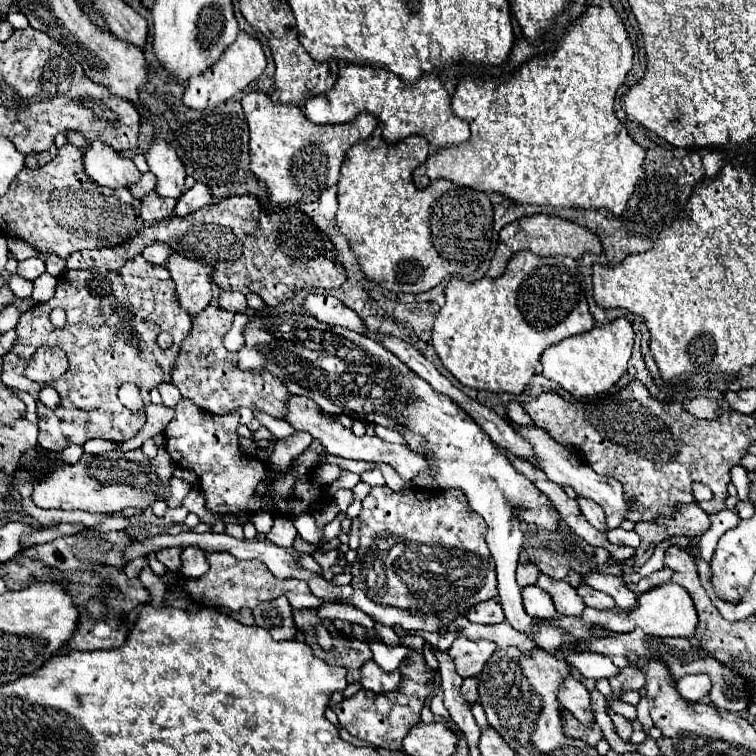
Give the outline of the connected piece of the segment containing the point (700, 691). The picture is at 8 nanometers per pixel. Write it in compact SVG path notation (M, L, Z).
M686 675L684 679L676 681L676 689L680 697L688 703L698 703L710 691L708 675Z

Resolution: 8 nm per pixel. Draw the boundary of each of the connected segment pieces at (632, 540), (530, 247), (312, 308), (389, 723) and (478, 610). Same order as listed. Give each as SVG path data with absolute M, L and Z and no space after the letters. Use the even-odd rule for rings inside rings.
M622 527L608 531L608 539L610 539L612 543L628 545L628 547L634 547L634 549L640 545L640 537L638 537L638 533L636 533L636 531L624 531Z
M532 215L532 217L522 217L510 225L506 225L502 231L500 231L500 241L498 241L498 249L496 249L496 255L490 263L490 269L488 269L488 277L490 279L496 279L504 273L508 261L512 255L520 253L520 251L530 251L534 255L542 255L542 257L554 257L554 255L568 255L576 261L582 259L584 253L596 253L600 255L602 253L602 245L600 245L600 239L572 223L572 221L564 221L564 219L558 219L558 217L550 217L550 215Z
M310 293L304 299L304 311L310 313L312 317L318 317L324 323L340 325L340 327L352 329L356 333L366 333L366 327L360 321L360 317L352 309L348 309L342 301L338 301L336 297Z
M412 653L410 665L408 667L400 665L400 671L404 675L404 681L396 691L376 695L372 691L360 689L356 695L352 695L350 699L344 699L336 707L338 721L348 733L358 737L360 741L368 741L368 743L382 747L382 749L400 749L402 739L408 733L408 729L414 727L416 723L420 723L420 711L426 705L428 697L436 695L436 689L430 689L426 685L428 679L434 677L434 673L424 669L424 657L422 655Z
M496 597L488 599L488 601L482 601L482 603L476 603L474 607L470 607L468 613L466 613L466 617L472 623L482 623L482 625L502 623L504 621L504 613L502 613L500 601Z

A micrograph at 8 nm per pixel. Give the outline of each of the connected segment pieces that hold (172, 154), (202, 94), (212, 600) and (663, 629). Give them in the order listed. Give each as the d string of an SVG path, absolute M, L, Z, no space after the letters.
M154 137L152 143L148 145L144 157L146 157L150 171L158 179L156 193L162 197L178 199L182 195L182 185L184 185L186 173L184 173L184 165L180 163L176 151L172 151L172 145L168 145L160 137Z
M240 33L236 43L232 43L232 47L228 47L228 53L222 55L220 63L214 63L200 79L192 79L192 83L188 83L182 101L190 109L216 107L216 105L232 99L234 95L242 93L252 81L256 81L264 73L264 69L266 69L266 57L264 57L260 41L246 33Z
M206 553L206 559L210 563L210 571L202 575L200 579L186 579L178 577L176 587L184 589L192 601L196 601L202 607L228 607L232 611L240 611L242 607L256 607L258 601L270 601L280 595L286 595L290 605L296 609L318 609L324 599L318 599L312 595L308 583L296 581L296 579L276 579L264 563L252 559L252 561L240 561L232 557L230 553Z
M670 581L670 583L664 583L660 587L654 587L652 591L644 593L644 595L638 595L636 609L632 609L628 613L620 611L620 609L616 609L616 611L596 611L592 607L586 607L580 617L558 617L558 619L546 621L546 623L570 633L574 639L580 639L580 641L590 639L592 625L602 627L602 629L612 631L612 633L628 633L634 627L642 627L644 633L656 635L656 637L692 637L694 631L696 631L696 625L698 625L698 613L696 613L694 601L688 595L688 591Z

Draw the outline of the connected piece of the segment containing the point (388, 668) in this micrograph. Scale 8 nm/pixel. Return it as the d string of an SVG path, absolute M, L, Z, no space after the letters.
M372 641L370 643L370 649L374 653L374 661L386 671L386 673L392 673L398 669L400 661L404 659L404 655L410 653L408 647L404 645L398 645L398 647L388 647L384 643L378 643L378 641Z

